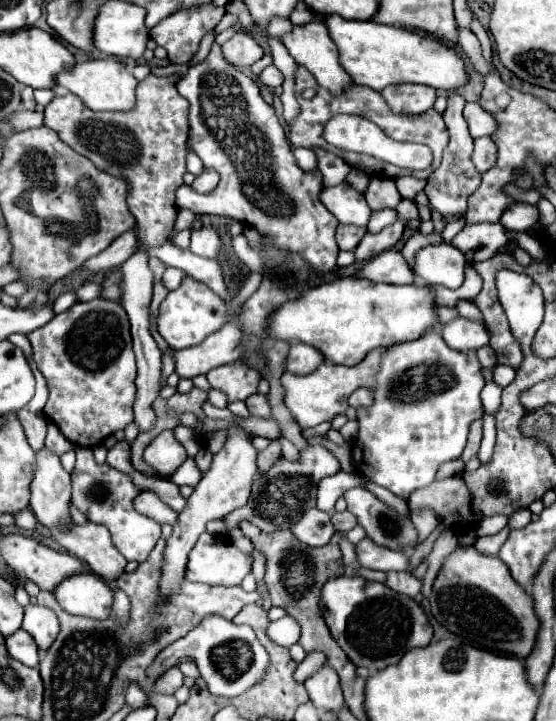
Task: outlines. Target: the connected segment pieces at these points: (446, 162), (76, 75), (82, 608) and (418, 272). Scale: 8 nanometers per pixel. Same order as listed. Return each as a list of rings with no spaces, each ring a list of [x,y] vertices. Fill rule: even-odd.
[[[447,92],[447,108],[443,112],[443,120],[445,126],[449,130],[451,142],[447,146],[447,152],[443,154],[443,162],[441,166],[429,176],[425,192],[429,198],[429,206],[439,210],[445,216],[451,214],[459,214],[467,210],[467,198],[477,190],[481,174],[475,170],[475,166],[471,164],[471,154],[473,154],[473,138],[467,130],[467,122],[463,118],[463,106],[465,106],[465,98],[459,92]],[[459,210],[459,212],[455,212]]]
[[[99,58],[75,64],[71,72],[63,72],[57,76],[57,86],[67,88],[69,92],[77,94],[83,104],[91,110],[119,110],[127,112],[135,108],[135,86],[137,78],[125,68],[125,64],[117,58]]]
[[[91,572],[63,580],[53,594],[69,614],[95,620],[107,620],[111,616],[113,590]]]
[[[443,242],[437,246],[425,246],[415,254],[413,274],[423,284],[441,284],[447,288],[459,288],[463,284],[465,256],[455,246]]]

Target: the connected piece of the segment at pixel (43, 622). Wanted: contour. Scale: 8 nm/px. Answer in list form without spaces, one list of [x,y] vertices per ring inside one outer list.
[[[29,604],[25,608],[23,630],[27,630],[35,638],[41,652],[47,652],[59,634],[59,622],[51,608]]]

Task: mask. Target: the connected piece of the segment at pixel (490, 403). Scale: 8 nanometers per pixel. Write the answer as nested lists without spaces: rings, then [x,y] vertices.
[[[487,382],[485,388],[481,390],[481,402],[483,402],[483,406],[485,406],[485,410],[487,410],[489,414],[495,414],[495,412],[497,412],[495,408],[499,408],[501,390],[503,390],[503,388],[501,388],[499,384],[495,384],[495,382]]]

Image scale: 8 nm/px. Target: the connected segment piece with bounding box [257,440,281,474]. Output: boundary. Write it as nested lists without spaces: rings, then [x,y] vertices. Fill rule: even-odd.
[[[273,440],[265,450],[261,450],[261,452],[259,452],[259,458],[257,458],[259,472],[261,472],[261,474],[265,474],[265,472],[271,468],[271,464],[273,464],[279,456],[281,456],[281,444],[279,444],[277,440]]]

